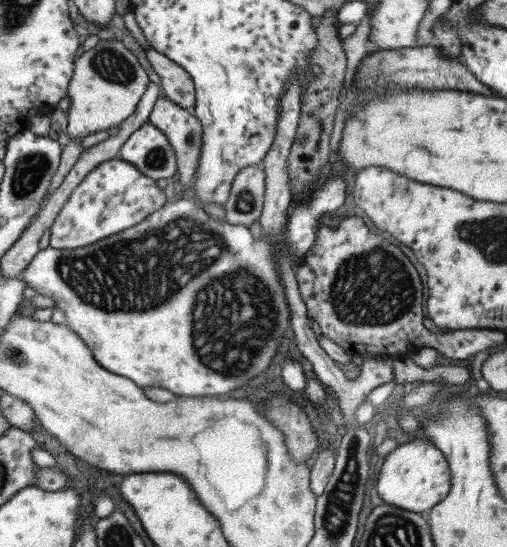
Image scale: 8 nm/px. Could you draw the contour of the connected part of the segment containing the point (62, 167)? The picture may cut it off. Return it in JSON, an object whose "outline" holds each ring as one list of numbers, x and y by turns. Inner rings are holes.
{"outline":[[114,40,114,42,96,43,93,48,80,53,80,56,75,58,72,77,67,89,70,106,65,113,68,120,68,126,66,126,68,144,62,150,58,168,50,180,44,200,40,202,39,211,83,152,81,141,85,136,107,131,108,128,119,127,135,112,148,84,148,76,142,65,122,42]]}

